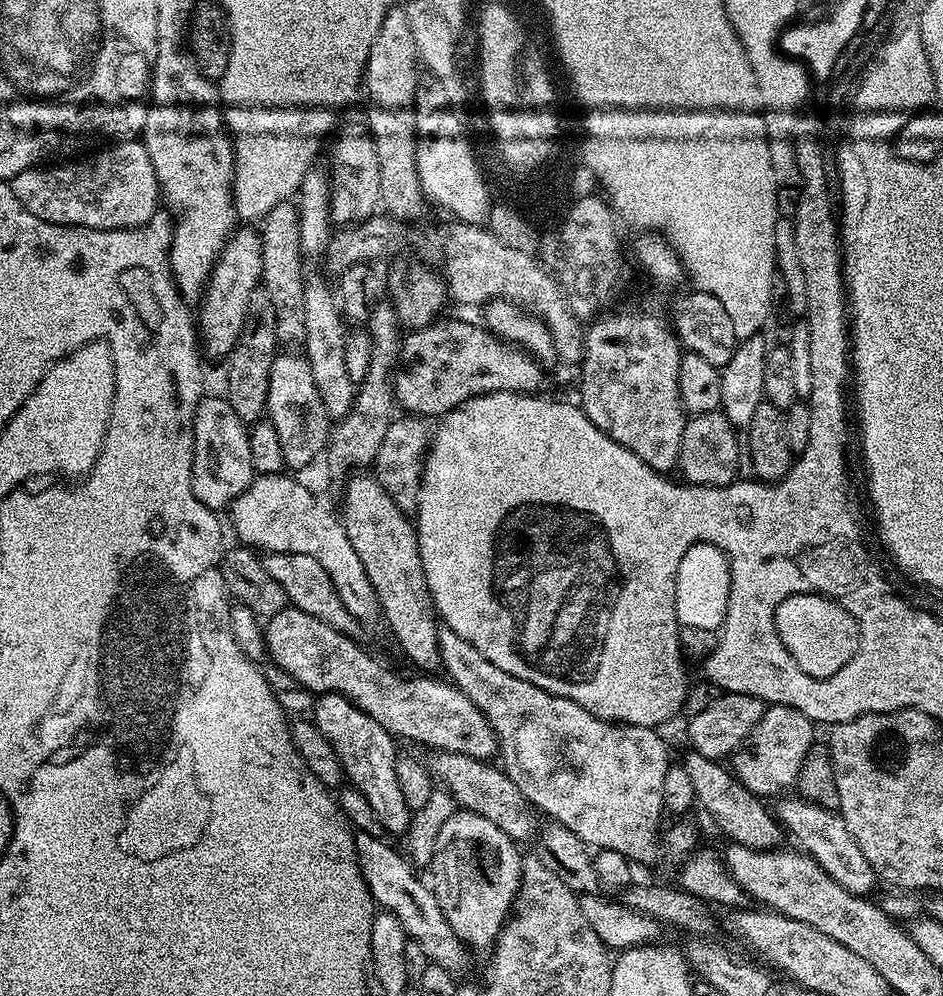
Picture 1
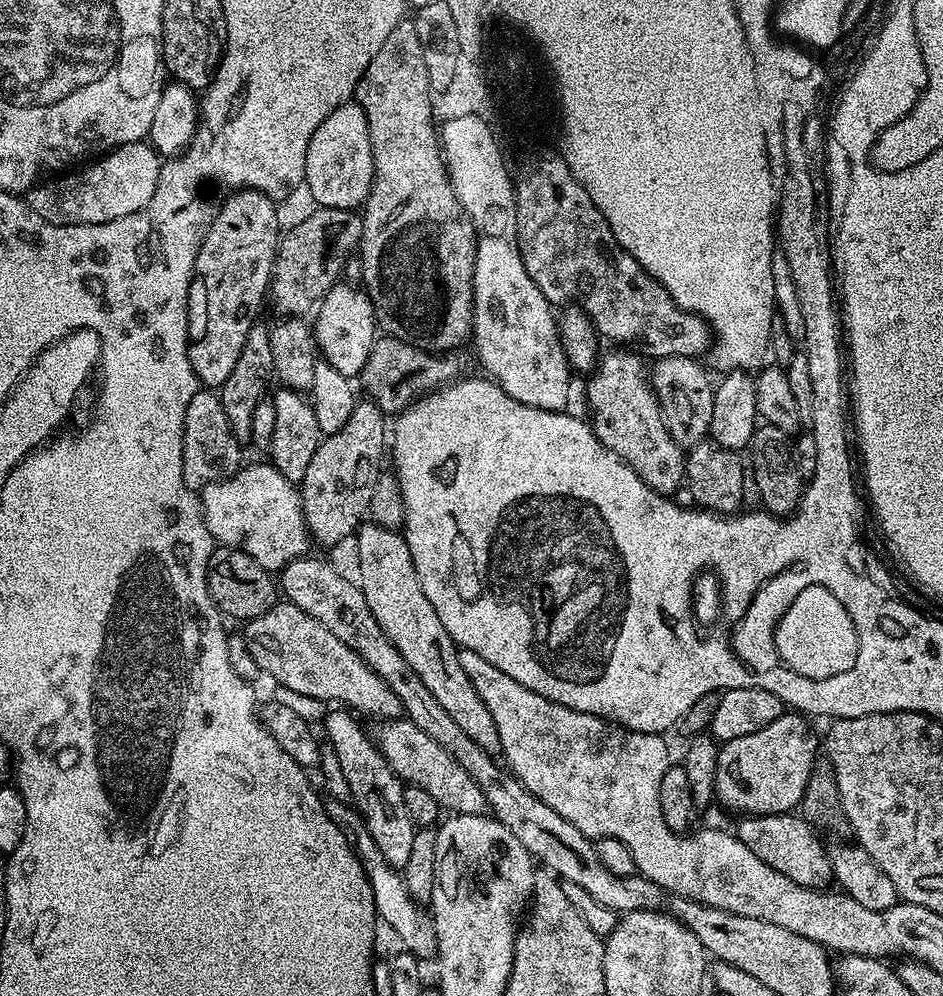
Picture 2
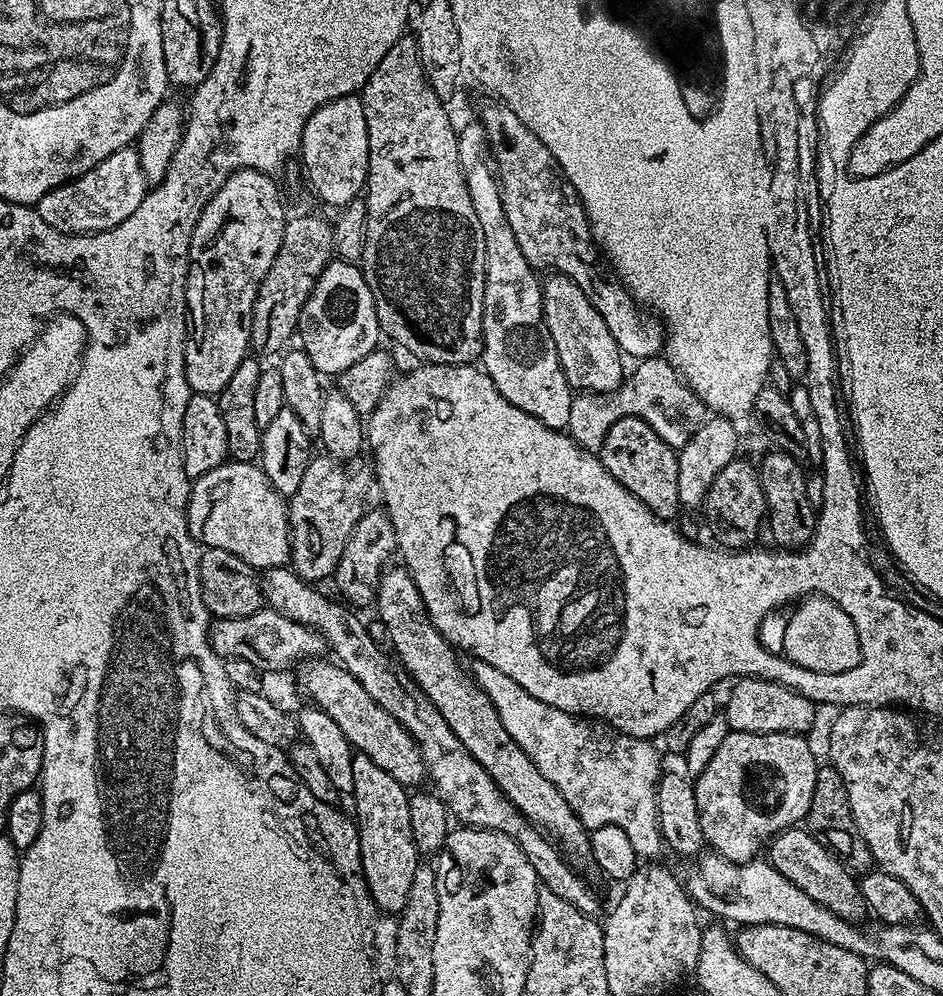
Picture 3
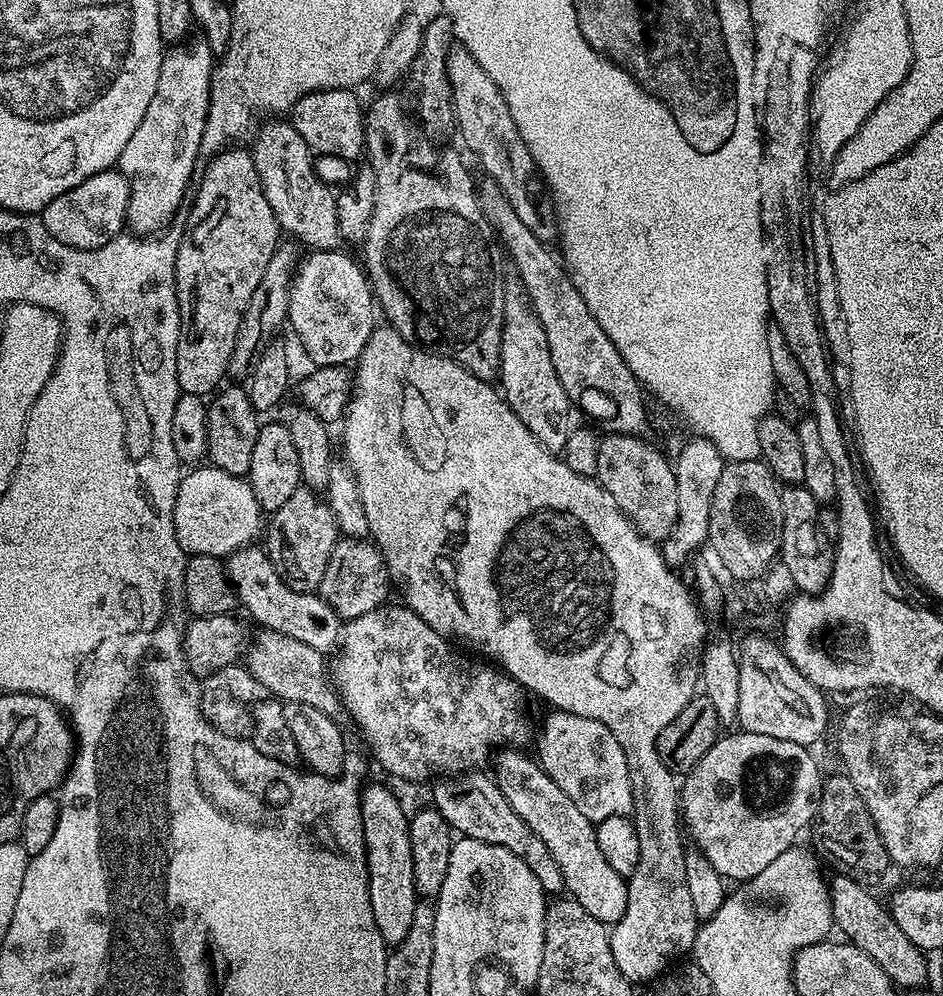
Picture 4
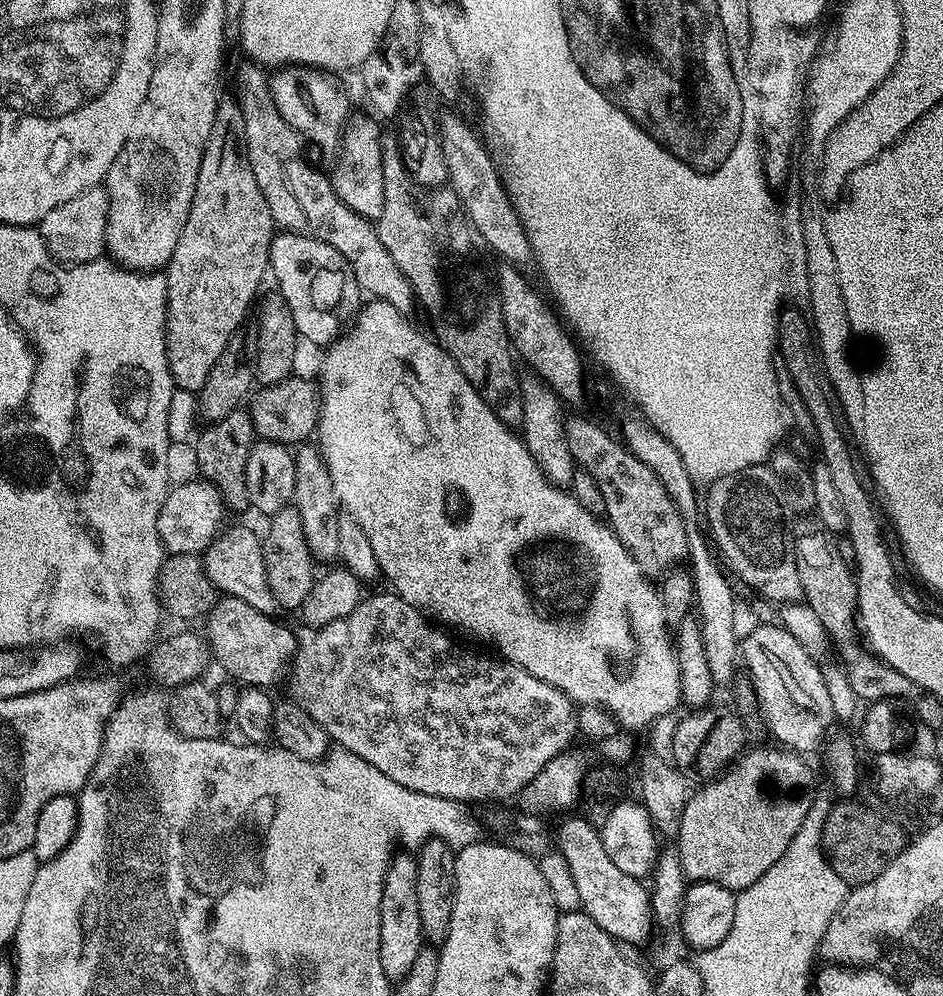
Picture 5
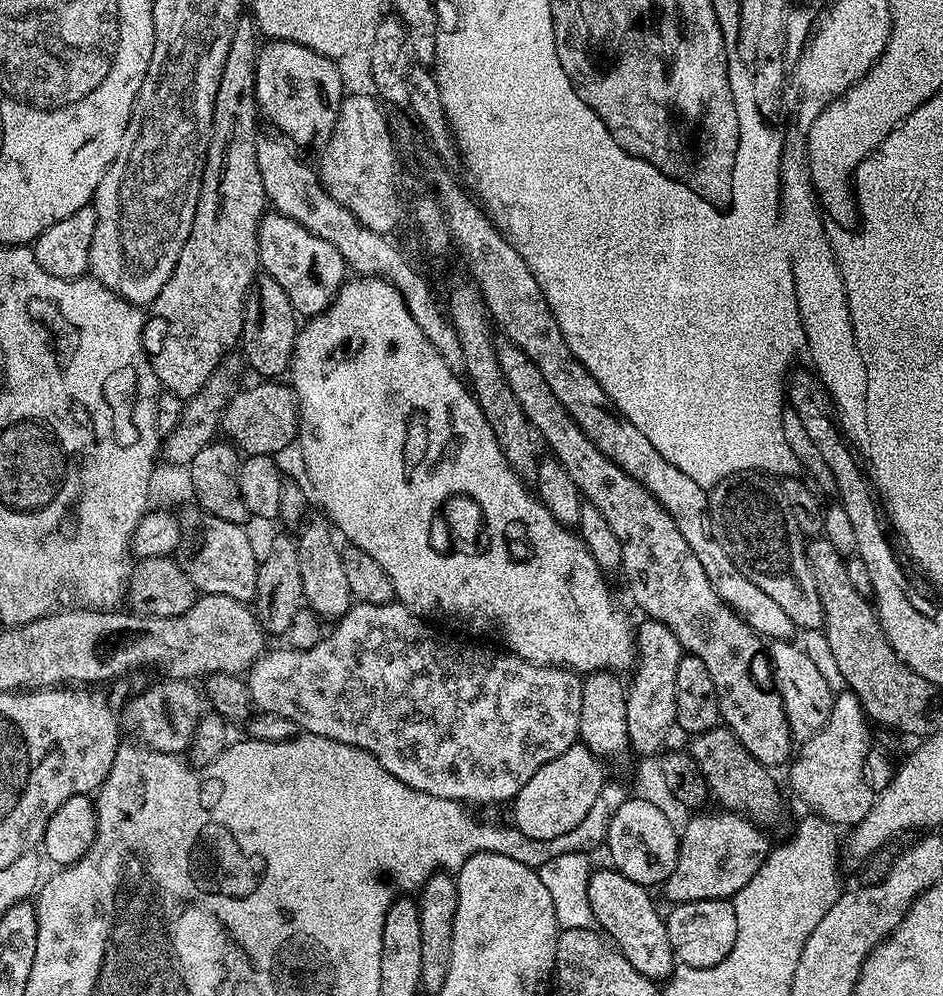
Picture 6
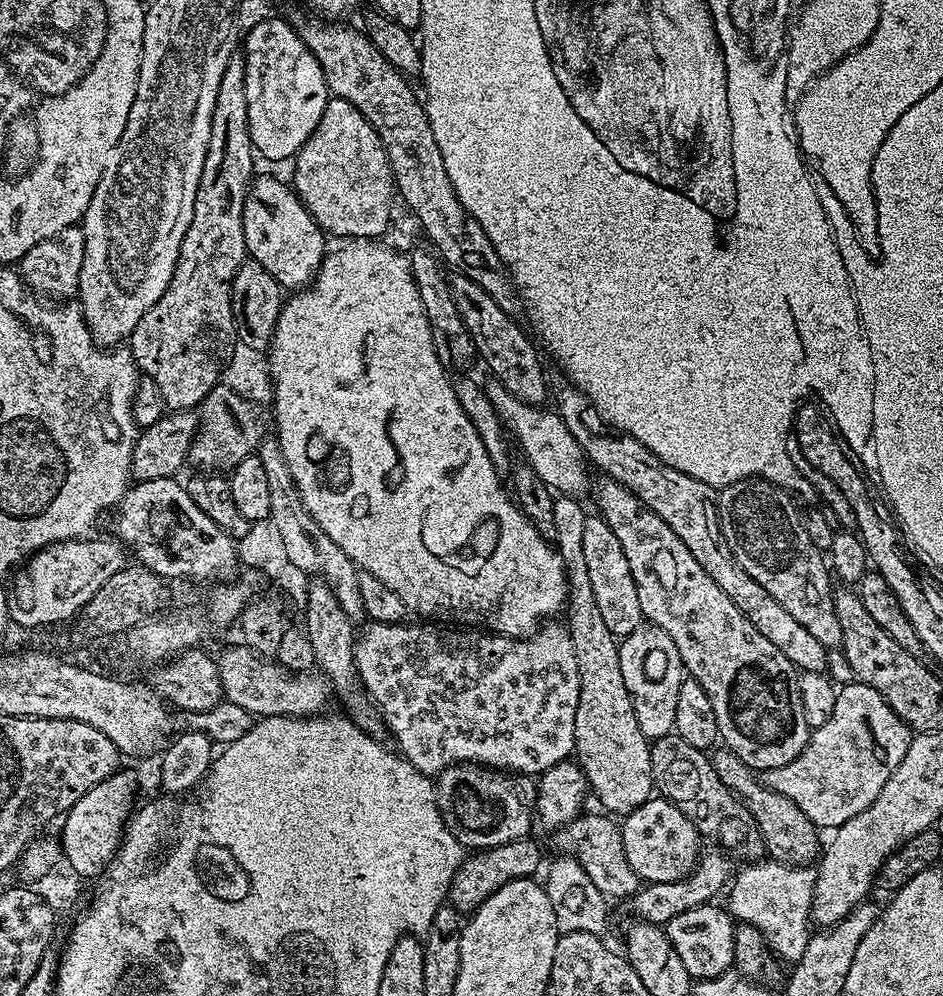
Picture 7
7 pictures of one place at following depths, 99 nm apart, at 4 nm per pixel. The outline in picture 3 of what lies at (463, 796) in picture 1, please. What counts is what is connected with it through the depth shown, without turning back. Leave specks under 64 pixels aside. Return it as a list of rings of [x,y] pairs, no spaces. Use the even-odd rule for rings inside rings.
[[[313,658],[301,660],[296,672],[296,684],[309,696],[311,703],[315,707],[322,709],[326,714],[330,714],[330,719],[338,725],[338,730],[346,734],[348,743],[359,755],[370,758],[370,762],[382,766],[390,778],[394,778],[399,784],[411,786],[421,779],[425,779],[424,759],[420,753],[420,747],[414,742],[414,738],[366,690],[362,690],[362,682],[354,678],[345,668],[331,659]]]

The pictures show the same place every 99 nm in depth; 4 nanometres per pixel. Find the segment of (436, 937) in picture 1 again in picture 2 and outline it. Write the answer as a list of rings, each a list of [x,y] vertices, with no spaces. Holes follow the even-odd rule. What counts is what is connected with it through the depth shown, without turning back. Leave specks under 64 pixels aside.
[[[333,796],[323,797],[326,816],[341,830],[342,836],[354,850],[366,878],[370,882],[370,890],[374,894],[376,915],[381,921],[388,923],[388,928],[401,940],[403,951],[413,952],[421,961],[427,962],[436,956],[436,931],[432,925],[432,917],[414,898],[410,898],[410,890],[406,890],[404,877],[397,869],[386,862],[382,850],[375,845],[374,838],[367,829],[365,820],[347,801],[334,799]]]

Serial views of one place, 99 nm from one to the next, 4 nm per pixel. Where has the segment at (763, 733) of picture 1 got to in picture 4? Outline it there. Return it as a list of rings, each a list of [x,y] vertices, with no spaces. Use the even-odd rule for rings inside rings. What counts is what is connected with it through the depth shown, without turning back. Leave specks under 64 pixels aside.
[[[743,730],[728,733],[729,736],[724,734],[716,739],[705,756],[686,772],[684,785],[678,788],[680,811],[687,835],[688,832],[692,835],[691,843],[706,854],[706,862],[710,862],[725,881],[751,882],[766,870],[766,866],[770,866],[770,862],[793,847],[799,841],[796,839],[800,831],[815,821],[822,775],[814,764],[813,754],[805,745]]]

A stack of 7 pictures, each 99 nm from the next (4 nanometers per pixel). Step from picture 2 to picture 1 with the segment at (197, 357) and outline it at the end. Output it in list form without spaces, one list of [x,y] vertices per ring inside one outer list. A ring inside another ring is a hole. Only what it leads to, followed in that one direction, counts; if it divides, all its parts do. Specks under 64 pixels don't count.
[[[252,226],[237,227],[224,243],[198,304],[198,336],[205,353],[208,351],[212,356],[224,358],[232,351],[244,325],[246,306],[250,306],[250,294],[254,294],[260,284],[261,274],[262,246],[259,231]]]

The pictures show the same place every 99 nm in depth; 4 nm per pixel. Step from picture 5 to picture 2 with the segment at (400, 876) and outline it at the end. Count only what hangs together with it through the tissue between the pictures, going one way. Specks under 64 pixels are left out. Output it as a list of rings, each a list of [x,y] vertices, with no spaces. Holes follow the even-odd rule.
[[[336,711],[340,712],[332,712],[324,720],[323,739],[334,750],[334,754],[338,754],[338,766],[342,766],[346,786],[350,786],[351,803],[365,820],[375,845],[382,850],[386,862],[390,862],[397,870],[403,869],[404,863],[410,858],[410,850],[414,850],[414,834],[418,830],[410,814],[406,814],[405,785],[378,750],[369,729],[367,732],[351,711]]]

